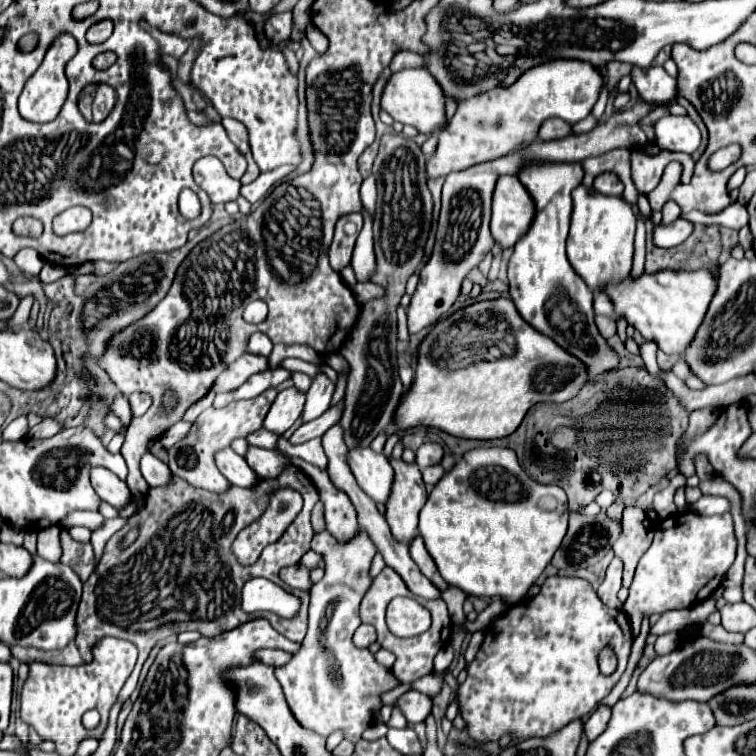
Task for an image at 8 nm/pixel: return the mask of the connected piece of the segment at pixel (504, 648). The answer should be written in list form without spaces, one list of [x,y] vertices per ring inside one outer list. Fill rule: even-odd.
[[[548,576],[538,596],[512,606],[502,618],[494,620],[486,628],[484,642],[474,662],[468,664],[468,678],[456,696],[460,700],[460,710],[468,724],[470,736],[476,742],[498,740],[506,732],[512,732],[516,740],[532,736],[542,738],[548,732],[554,732],[568,722],[586,716],[610,694],[614,684],[620,680],[622,672],[626,670],[632,642],[634,636],[630,632],[626,614],[622,610],[608,608],[588,580]],[[606,646],[610,646],[618,658],[618,668],[610,676],[602,674],[598,668],[598,656]]]

